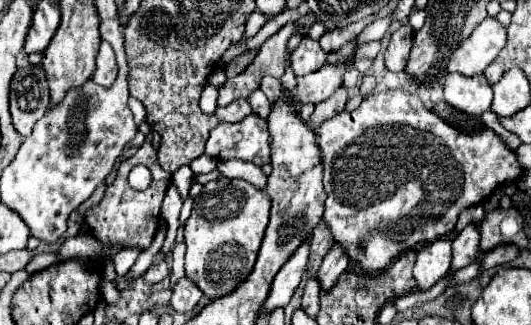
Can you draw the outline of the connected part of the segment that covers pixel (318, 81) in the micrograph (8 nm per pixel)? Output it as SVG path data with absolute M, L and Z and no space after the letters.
M326 63L316 73L300 77L298 85L296 85L298 101L316 105L316 103L328 99L342 85L342 77L348 71L348 65L350 63L340 63L340 65Z

